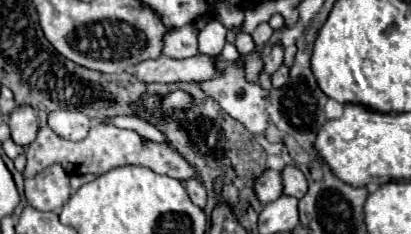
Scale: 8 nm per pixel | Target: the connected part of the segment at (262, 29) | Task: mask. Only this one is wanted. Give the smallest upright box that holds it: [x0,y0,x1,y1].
[252,23,272,47]

